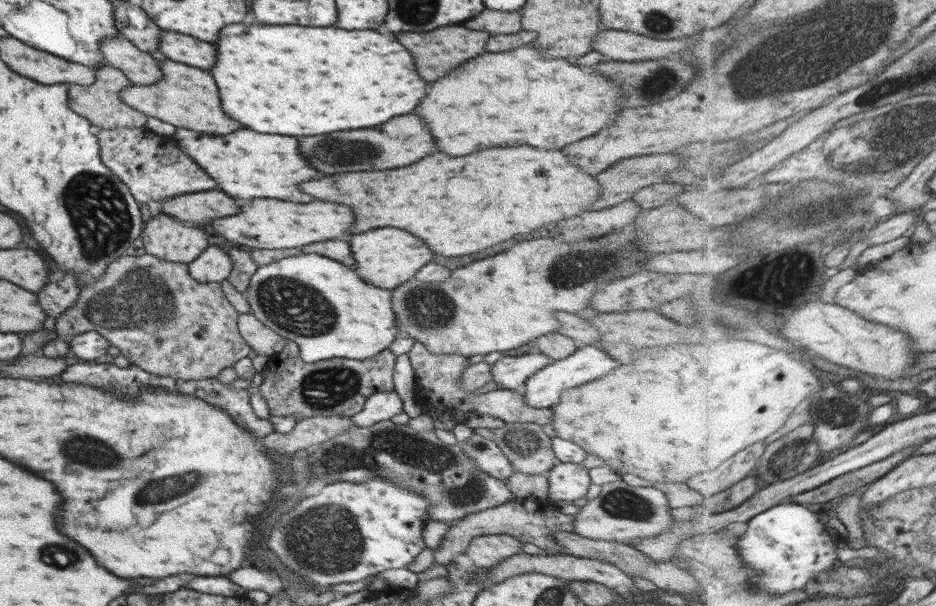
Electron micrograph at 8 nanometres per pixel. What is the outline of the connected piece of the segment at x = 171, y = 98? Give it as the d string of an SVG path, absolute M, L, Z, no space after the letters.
M171 59L159 61L157 68L163 74L161 79L149 85L127 85L119 90L119 100L145 117L157 118L175 128L212 135L224 135L239 128L237 122L231 122L221 112L217 100L219 94L215 94L215 84L211 82L208 71L173 62Z

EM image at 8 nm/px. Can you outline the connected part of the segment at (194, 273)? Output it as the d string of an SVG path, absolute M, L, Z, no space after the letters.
M211 245L203 250L195 260L187 263L187 272L193 280L205 282L221 282L231 272L232 262L227 252Z

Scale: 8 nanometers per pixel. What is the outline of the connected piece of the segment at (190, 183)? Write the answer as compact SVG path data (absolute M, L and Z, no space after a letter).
M143 126L95 129L94 133L103 166L123 182L138 204L148 200L161 203L175 195L215 188L209 174L205 174L187 154L181 154L181 150L177 150L173 142L167 142L163 135L152 133Z

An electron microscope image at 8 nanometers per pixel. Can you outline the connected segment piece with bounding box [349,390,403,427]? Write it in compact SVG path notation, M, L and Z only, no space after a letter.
M395 390L376 392L369 395L359 412L349 417L356 427L369 426L381 420L389 420L395 414L403 413L402 402Z

